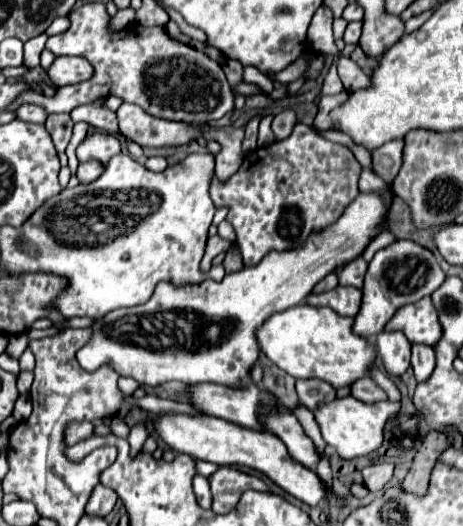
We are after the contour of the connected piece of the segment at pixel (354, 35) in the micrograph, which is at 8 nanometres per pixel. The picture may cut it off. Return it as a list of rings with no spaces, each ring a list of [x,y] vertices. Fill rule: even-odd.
[[[349,23],[347,31],[345,31],[345,37],[343,37],[345,43],[355,45],[359,41],[359,37],[361,37],[361,27],[363,27],[363,23]]]

